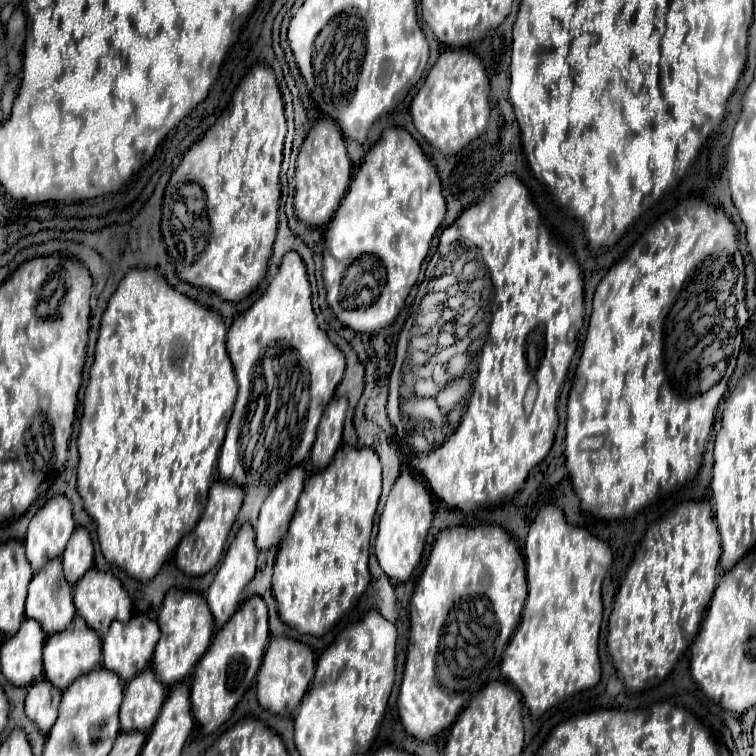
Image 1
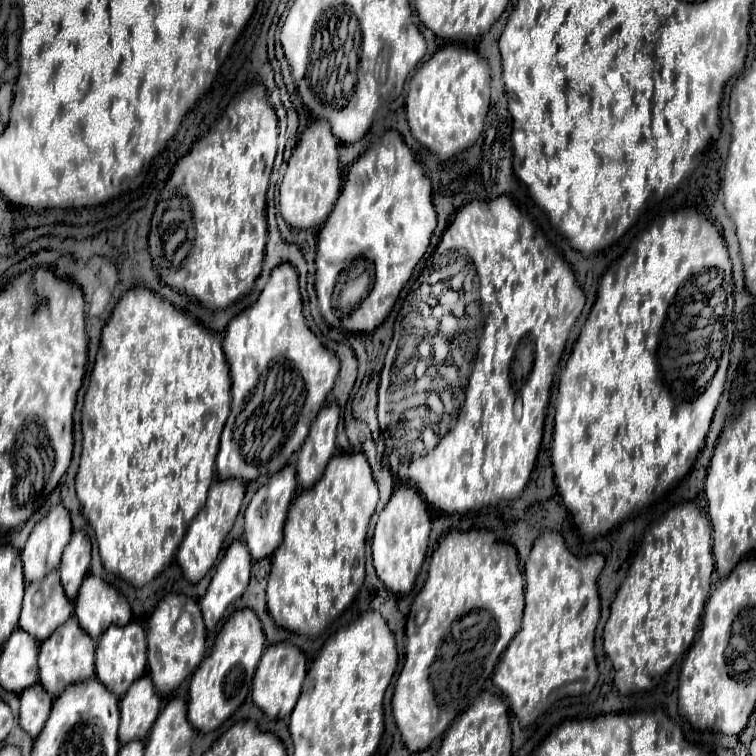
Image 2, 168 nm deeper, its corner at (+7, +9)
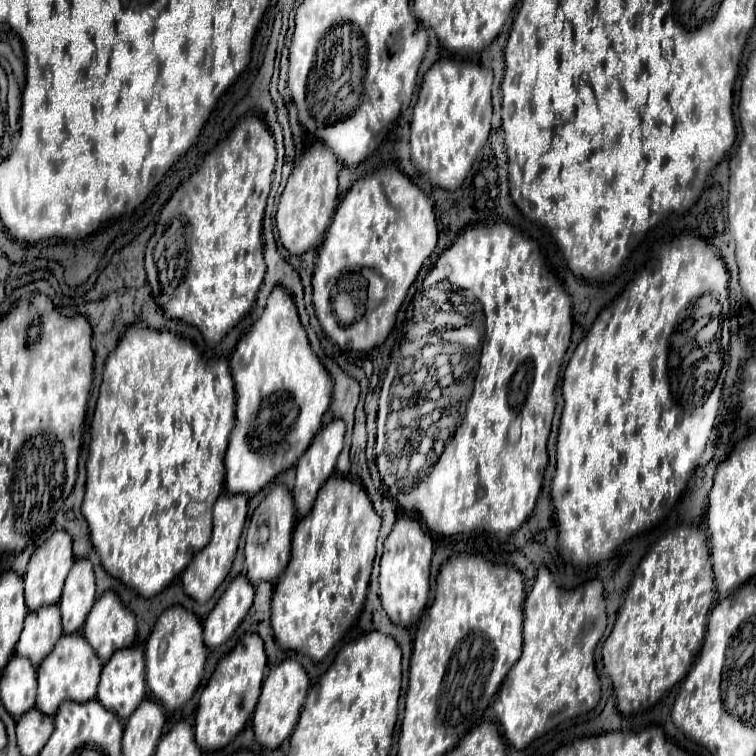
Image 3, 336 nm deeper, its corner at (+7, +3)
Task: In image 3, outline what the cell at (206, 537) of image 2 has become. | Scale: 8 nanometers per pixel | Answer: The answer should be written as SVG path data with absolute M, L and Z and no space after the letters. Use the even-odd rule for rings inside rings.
M222 493L216 503L214 503L214 527L212 527L212 537L210 543L200 549L200 553L196 553L196 557L190 561L190 565L182 571L182 585L184 591L204 603L208 601L214 591L220 587L220 583L226 579L230 565L234 561L236 549L238 549L238 539L240 533L244 529L244 521L246 521L246 509L248 509L248 495L240 493L240 495L230 495L230 493Z

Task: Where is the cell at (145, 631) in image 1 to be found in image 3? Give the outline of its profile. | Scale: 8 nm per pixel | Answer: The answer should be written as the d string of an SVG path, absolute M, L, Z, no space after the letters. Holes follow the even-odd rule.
M138 645L116 649L112 657L104 663L102 675L100 675L100 685L98 685L98 701L114 711L122 721L128 719L128 715L140 705L140 701L146 699L146 685L144 685L144 649Z

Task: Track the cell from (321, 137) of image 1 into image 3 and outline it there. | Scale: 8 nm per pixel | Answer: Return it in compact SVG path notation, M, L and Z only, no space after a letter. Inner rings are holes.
M316 141L306 149L302 161L296 163L296 167L292 169L276 211L276 227L280 233L280 241L290 253L300 255L306 249L320 247L324 231L328 229L330 219L336 211L338 167L340 165L330 147L322 141Z

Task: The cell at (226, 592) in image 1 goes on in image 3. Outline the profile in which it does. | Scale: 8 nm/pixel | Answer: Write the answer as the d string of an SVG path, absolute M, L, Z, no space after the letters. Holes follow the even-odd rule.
M238 575L222 593L204 623L204 643L218 647L230 639L240 621L246 617L254 599L254 585L246 575Z

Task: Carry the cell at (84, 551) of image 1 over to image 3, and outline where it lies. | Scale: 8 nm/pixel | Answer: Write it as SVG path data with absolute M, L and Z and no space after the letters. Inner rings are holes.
M76 559L62 591L60 611L62 611L62 627L64 633L80 631L84 625L84 617L96 599L94 585L94 569L90 559Z

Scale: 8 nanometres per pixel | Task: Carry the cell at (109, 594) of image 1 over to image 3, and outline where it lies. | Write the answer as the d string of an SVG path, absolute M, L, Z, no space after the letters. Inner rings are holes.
M116 591L102 593L82 627L82 635L92 645L96 655L102 661L108 661L108 657L122 647L130 647L136 639L136 619L134 615L122 605Z

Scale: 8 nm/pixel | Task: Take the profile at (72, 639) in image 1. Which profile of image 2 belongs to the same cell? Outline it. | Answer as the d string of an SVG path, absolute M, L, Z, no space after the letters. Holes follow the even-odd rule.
M70 617L68 623L58 627L54 631L54 635L48 637L40 645L40 661L38 661L38 665L40 665L40 685L52 697L58 697L72 683L92 679L94 671L96 671L94 661L96 661L96 641L78 625L78 621L74 617Z

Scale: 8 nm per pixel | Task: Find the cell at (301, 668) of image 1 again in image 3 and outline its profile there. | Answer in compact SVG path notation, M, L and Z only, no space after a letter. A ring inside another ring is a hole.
M284 659L284 661L280 661L278 665L274 665L270 669L268 677L262 683L262 693L260 693L260 699L256 703L254 719L252 719L256 741L260 745L274 749L292 733L292 729L294 729L294 725L296 725L298 717L300 717L302 705L304 705L308 683L310 681L308 681L306 671L294 659Z

